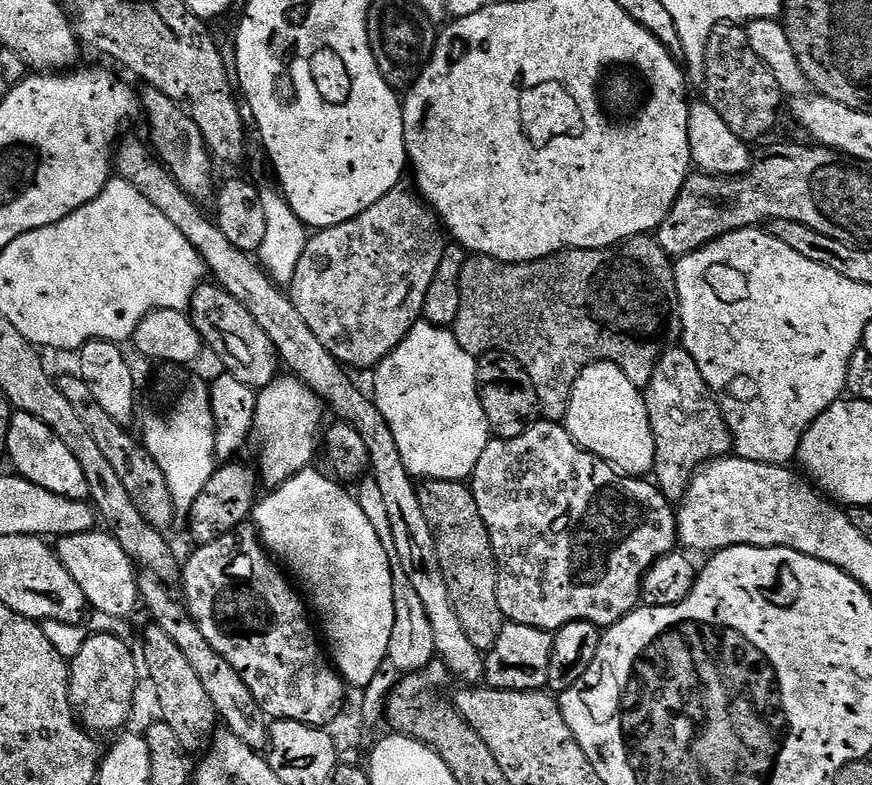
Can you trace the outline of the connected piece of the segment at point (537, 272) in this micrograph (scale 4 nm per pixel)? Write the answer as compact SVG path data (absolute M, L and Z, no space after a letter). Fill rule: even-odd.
M645 234L635 236L629 240L624 240L620 244L615 244L613 248L567 248L564 252L559 252L553 256L547 256L534 262L504 262L498 258L472 254L464 261L462 278L460 279L460 293L462 294L462 306L458 310L458 318L454 325L456 341L477 358L485 352L501 351L509 356L516 357L528 373L532 375L532 380L536 384L536 389L540 395L540 407L543 415L547 419L557 422L563 421L566 405L574 382L582 374L582 370L591 364L607 362L609 364L619 364L620 369L634 382L636 387L647 389L648 383L652 380L652 375L656 369L656 364L660 361L662 344L656 340L668 340L672 335L677 335L681 327L680 322L680 295L676 292L676 270L673 257L662 250L659 239L655 235Z

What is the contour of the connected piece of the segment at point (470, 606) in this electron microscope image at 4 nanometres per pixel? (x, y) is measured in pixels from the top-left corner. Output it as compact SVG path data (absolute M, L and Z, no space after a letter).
M429 480L425 488L428 489L420 492L420 501L436 539L438 560L444 571L444 581L448 584L458 618L473 646L481 650L492 648L494 642L498 642L498 636L502 634L506 621L498 602L500 569L496 567L496 555L492 549L486 522L478 510L478 502L474 498L471 487L459 480Z

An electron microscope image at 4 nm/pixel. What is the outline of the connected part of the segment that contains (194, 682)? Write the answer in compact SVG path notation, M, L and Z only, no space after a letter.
M159 626L152 627L144 632L142 664L143 667L144 664L148 667L148 676L156 687L156 696L160 699L160 712L164 715L161 716L163 723L169 724L185 745L203 745L217 731L218 715L214 702L210 700L206 686L202 686L202 678L194 674L194 666L190 666L186 654L182 654L182 650L178 648L178 642L174 642L174 638L166 634L166 630Z

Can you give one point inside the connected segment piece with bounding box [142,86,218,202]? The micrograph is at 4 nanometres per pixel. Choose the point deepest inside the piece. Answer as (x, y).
(177, 140)

